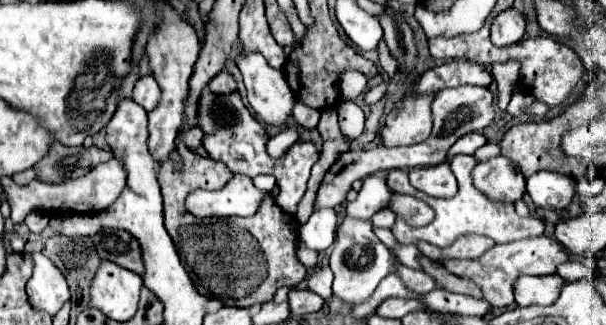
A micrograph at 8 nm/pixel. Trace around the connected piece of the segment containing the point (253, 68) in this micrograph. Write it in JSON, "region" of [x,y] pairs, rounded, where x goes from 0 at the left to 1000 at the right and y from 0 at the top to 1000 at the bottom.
{"region":[[[394,132],[384,138],[384,188],[391,194],[398,231],[401,231],[401,249],[404,249],[404,274],[408,274],[408,305],[414,317],[414,329],[421,335],[421,348],[437,372],[437,378],[447,378],[447,385],[464,385],[474,372],[474,360],[480,354],[480,335],[483,335],[483,317],[487,317],[487,292],[480,280],[480,268],[474,262],[474,243],[467,231],[467,218],[457,218],[450,206],[444,206],[444,194],[437,188],[437,175],[424,157],[414,157],[414,163],[404,163]]]}

